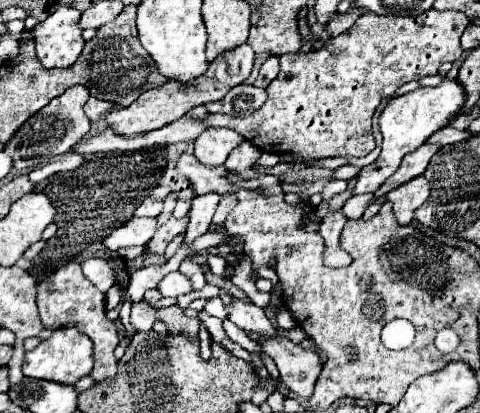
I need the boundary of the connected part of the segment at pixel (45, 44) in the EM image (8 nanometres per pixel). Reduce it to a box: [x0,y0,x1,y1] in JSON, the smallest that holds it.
[33,7,85,69]

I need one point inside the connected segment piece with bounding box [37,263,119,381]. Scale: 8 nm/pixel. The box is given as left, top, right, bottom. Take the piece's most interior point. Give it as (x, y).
(67, 295)

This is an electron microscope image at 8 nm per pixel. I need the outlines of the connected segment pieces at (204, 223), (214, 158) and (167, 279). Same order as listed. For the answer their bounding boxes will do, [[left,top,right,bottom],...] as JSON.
[[185,191,221,243],[193,127,245,165],[157,271,193,299]]

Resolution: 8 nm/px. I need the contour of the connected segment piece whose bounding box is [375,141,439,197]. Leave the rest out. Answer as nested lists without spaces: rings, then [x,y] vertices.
[[[425,141],[415,153],[409,153],[407,157],[403,157],[399,169],[383,183],[383,189],[377,189],[377,191],[375,191],[375,197],[385,195],[385,193],[389,193],[391,189],[395,189],[395,187],[411,181],[413,177],[421,175],[421,173],[425,171],[425,167],[427,167],[429,159],[437,153],[437,149],[439,149],[439,145]]]

